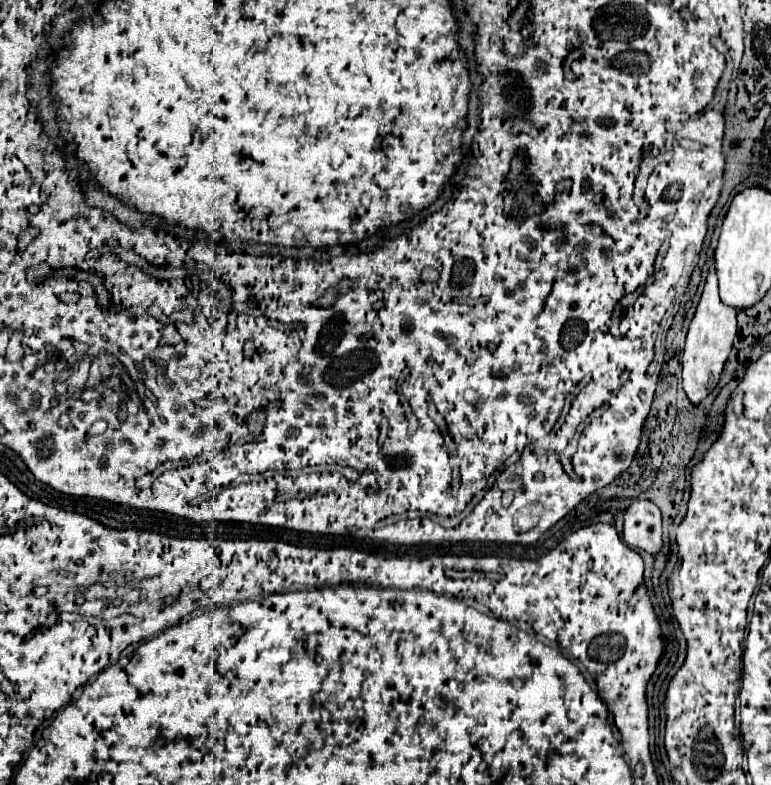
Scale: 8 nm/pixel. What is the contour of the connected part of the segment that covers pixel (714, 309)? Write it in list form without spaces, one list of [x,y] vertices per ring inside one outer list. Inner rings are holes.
[[[711,266],[711,272],[707,276],[707,284],[703,290],[703,296],[699,300],[697,312],[693,316],[693,322],[687,332],[685,352],[683,352],[683,390],[693,406],[701,404],[717,386],[723,366],[729,358],[729,352],[733,348],[733,340],[737,336],[737,312],[729,306],[723,306],[717,290],[717,278],[715,278],[715,266]]]

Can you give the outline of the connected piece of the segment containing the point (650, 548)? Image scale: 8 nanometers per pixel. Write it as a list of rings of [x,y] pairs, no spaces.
[[[635,500],[625,510],[623,540],[631,548],[657,554],[663,548],[661,512],[651,500]]]

